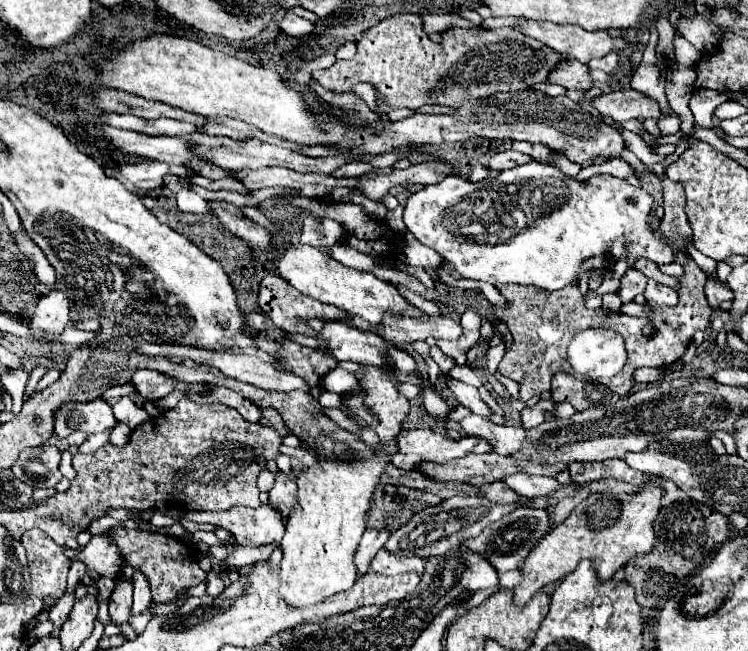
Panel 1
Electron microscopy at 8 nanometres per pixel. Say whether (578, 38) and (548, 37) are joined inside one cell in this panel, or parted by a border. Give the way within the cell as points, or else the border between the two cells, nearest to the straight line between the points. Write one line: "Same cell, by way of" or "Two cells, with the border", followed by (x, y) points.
Same cell, by way of (562, 36)

